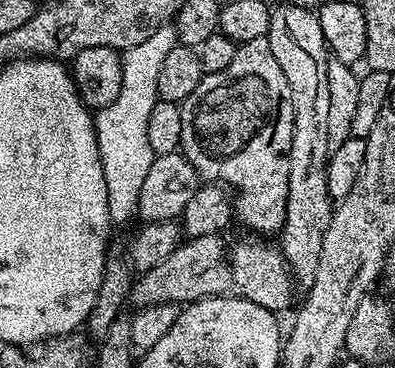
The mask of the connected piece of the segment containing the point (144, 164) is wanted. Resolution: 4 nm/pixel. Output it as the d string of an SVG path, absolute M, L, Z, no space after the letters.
M169 23L158 27L150 39L138 43L138 47L130 47L123 50L122 56L122 91L118 91L118 99L110 103L110 107L102 107L95 110L96 138L98 139L98 151L102 159L102 175L106 175L106 207L108 208L108 220L113 226L124 225L131 217L137 216L138 194L142 191L142 182L150 171L150 163L154 163L156 153L151 149L150 136L147 128L150 127L151 112L158 100L158 67L162 67L166 55L178 44L176 39L175 24Z

